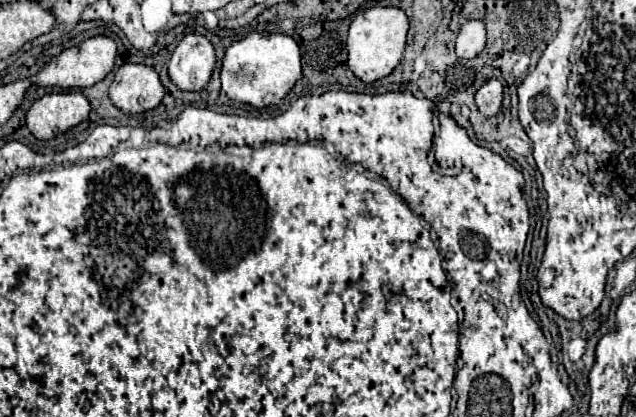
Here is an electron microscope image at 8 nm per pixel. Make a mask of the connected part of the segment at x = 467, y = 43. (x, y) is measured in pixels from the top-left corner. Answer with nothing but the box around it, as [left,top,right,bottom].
[456,21,486,59]

